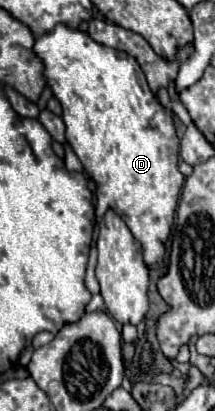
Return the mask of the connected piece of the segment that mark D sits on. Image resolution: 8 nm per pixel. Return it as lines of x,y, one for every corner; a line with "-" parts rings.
59,24
53,32
43,34
35,42
35,52
45,64
47,84
53,88
53,96
63,106
65,134
73,152
83,164
85,174
95,182
97,192
97,208
95,208
95,230
89,252
85,283
92,294
100,292
100,286
95,275
98,254
96,242
99,235
99,222
107,210
113,210
123,218
131,234
143,248
143,262
149,270
159,270
165,258
165,242
171,236
171,226
175,220
175,208
179,202
179,192
183,188
185,176
177,168
179,160
179,138
175,134
173,116
165,110
155,94
149,90
145,74
141,72
135,58
129,58
125,52
107,48
91,40
89,34
71,30

